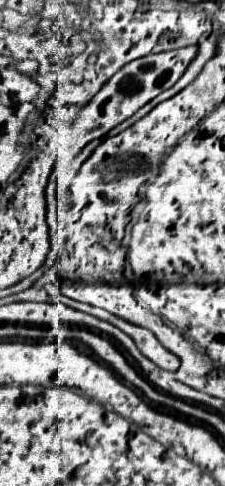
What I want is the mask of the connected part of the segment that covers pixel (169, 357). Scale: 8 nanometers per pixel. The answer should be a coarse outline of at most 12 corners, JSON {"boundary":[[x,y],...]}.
{"boundary":[[73,299],[70,307],[104,319],[134,339],[160,369],[176,371],[178,357],[152,331]]}

